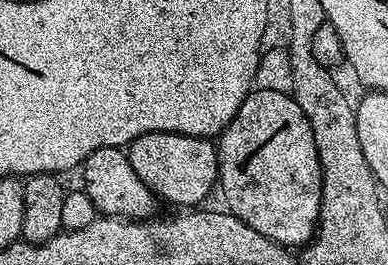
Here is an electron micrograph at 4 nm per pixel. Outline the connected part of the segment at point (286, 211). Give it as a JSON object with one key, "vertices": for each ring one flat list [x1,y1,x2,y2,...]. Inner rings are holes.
{"vertices":[[256,88,250,90,215,145,219,194,221,190,229,205,226,206,228,213,286,248,301,248,312,242,321,211,321,165,311,124,307,124,307,116,303,116,303,108,299,108,293,95]]}

